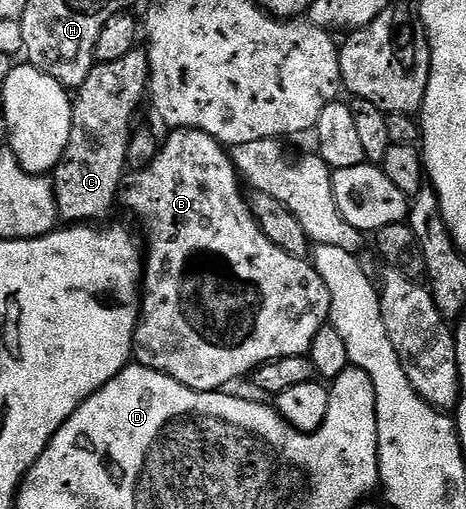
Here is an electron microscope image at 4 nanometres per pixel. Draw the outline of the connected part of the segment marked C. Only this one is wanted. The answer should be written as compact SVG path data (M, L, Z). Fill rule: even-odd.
M136 47L120 60L96 63L74 92L69 145L65 145L65 153L53 172L55 204L64 224L98 224L120 202L123 181L129 171L127 154L136 126L135 114L145 103L150 77L146 50Z

